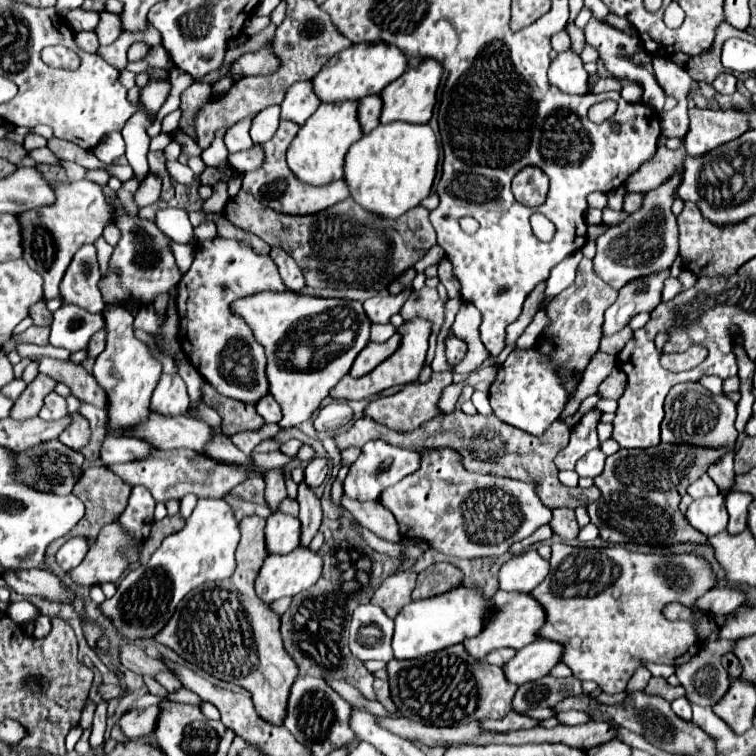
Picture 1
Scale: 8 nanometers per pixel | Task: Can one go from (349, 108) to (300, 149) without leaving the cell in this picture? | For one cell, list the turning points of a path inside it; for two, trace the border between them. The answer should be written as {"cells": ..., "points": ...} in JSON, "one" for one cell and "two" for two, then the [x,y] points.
{"cells":"one","points":[[321,135]]}

